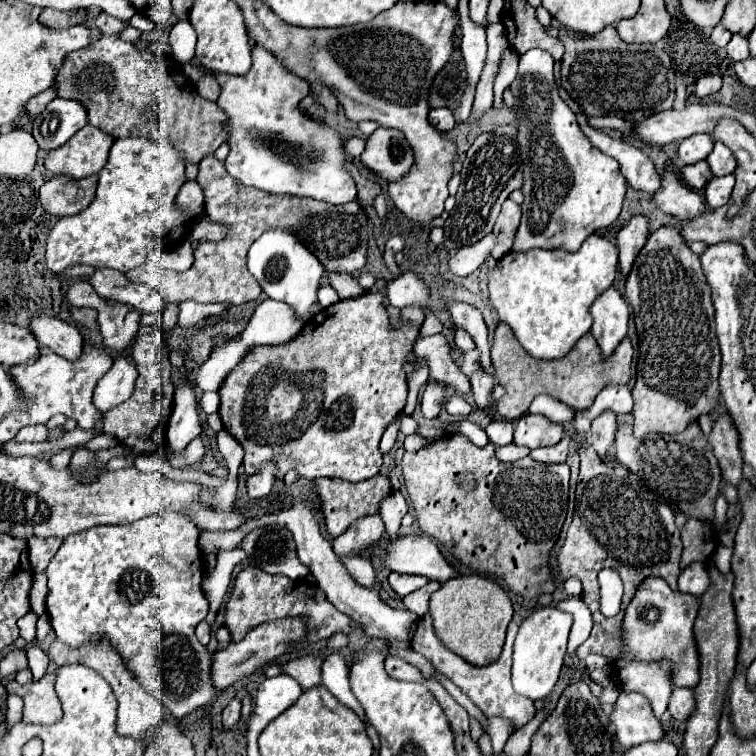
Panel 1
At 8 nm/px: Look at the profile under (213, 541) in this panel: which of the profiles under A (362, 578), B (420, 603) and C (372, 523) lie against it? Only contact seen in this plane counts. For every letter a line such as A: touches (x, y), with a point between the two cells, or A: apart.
A: touches (351, 576)
B: touches (412, 611)
C: touches (333, 549)

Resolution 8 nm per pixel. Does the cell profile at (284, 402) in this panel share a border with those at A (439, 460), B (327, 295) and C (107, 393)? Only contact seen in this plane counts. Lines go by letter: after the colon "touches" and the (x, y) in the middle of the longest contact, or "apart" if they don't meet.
A: apart
B: touches (331, 304)
C: apart

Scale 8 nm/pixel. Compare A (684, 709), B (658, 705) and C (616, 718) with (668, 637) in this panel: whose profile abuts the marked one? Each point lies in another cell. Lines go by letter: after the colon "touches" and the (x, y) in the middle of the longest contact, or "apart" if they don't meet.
A: touches (683, 686)
B: touches (653, 662)
C: apart

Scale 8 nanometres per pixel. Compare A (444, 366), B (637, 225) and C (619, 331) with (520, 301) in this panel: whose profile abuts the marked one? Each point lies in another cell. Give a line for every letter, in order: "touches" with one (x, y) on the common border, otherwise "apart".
A: apart
B: touches (618, 257)
C: touches (593, 304)

